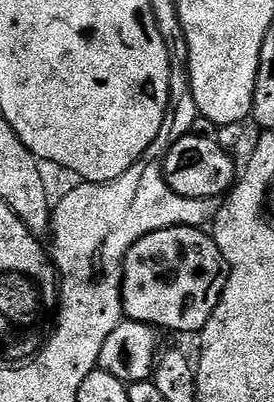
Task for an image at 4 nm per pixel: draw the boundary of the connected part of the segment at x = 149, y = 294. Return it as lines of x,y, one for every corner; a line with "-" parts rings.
167,227
161,231
150,233
146,237
142,237
128,250
128,258
124,260
124,314
133,323
145,323
164,333
167,333
167,331
181,331
184,335
190,334
191,331
199,333
204,330
204,326
210,321
214,309
218,309
218,301
226,289
228,269
227,261
222,257
215,239
212,238
207,230
199,227

